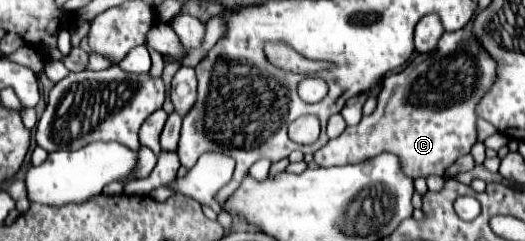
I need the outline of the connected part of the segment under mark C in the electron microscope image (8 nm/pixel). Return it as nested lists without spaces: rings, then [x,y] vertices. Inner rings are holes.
[[[470,26],[456,30],[456,32],[444,32],[438,40],[436,50],[428,54],[416,54],[414,60],[398,74],[390,74],[382,82],[382,90],[378,94],[378,106],[370,116],[362,116],[360,124],[348,126],[338,138],[328,140],[324,148],[320,148],[314,154],[314,162],[318,166],[342,166],[342,164],[358,164],[360,160],[368,160],[382,152],[394,152],[400,156],[404,164],[404,172],[412,178],[418,176],[442,176],[448,178],[448,168],[464,154],[470,152],[470,148],[478,142],[478,130],[476,130],[476,106],[486,96],[486,92],[492,88],[492,84],[498,78],[498,66],[496,60],[488,54],[488,50],[482,46],[480,38],[474,34]]]

